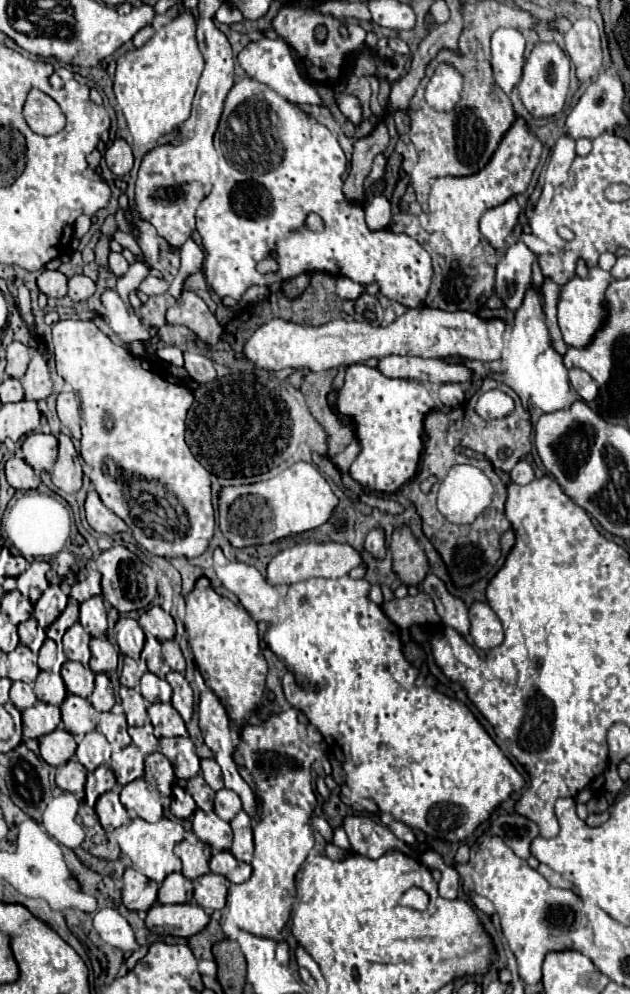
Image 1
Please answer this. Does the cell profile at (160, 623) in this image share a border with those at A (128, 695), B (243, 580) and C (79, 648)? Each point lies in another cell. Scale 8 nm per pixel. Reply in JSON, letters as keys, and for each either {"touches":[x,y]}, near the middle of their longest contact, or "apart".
{"A":"apart","B":"apart","C":"apart"}

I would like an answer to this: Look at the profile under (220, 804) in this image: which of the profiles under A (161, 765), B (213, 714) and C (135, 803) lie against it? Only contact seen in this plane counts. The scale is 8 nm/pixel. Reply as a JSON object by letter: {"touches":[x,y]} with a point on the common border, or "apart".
{"A":"apart","B":{"touches":[237,796]},"C":"apart"}

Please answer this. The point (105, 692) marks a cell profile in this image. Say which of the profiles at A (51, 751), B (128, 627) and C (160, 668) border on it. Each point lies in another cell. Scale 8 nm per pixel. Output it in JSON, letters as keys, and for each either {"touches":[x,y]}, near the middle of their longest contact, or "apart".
{"A":"apart","B":"apart","C":"apart"}

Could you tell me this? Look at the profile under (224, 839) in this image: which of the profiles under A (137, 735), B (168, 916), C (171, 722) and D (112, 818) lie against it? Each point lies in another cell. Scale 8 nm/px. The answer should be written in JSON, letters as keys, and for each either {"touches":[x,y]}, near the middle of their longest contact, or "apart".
{"A":"apart","B":"apart","C":"apart","D":"apart"}

